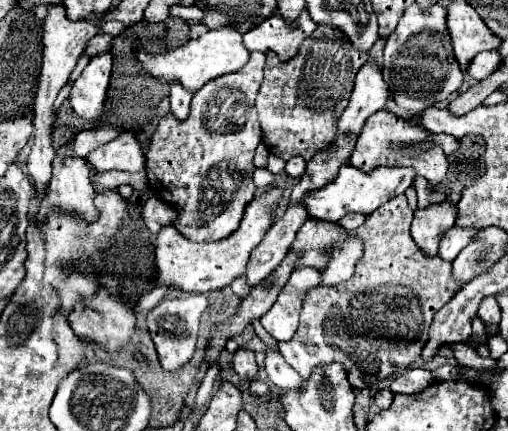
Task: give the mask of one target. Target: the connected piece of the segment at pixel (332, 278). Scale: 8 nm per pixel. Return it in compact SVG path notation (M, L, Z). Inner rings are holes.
M348 239L342 245L334 245L330 251L330 261L322 269L324 285L338 285L350 279L360 257L362 257L360 239Z

